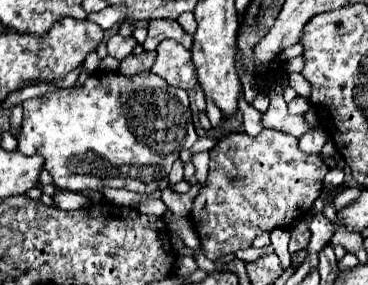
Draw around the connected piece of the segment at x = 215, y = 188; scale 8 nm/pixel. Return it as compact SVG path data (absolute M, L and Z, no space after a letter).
M266 128L254 138L246 132L222 138L210 150L208 182L192 206L192 224L204 256L216 260L220 252L246 250L256 236L290 226L294 216L312 210L326 172L328 166L320 156L298 150L298 140L282 130Z

